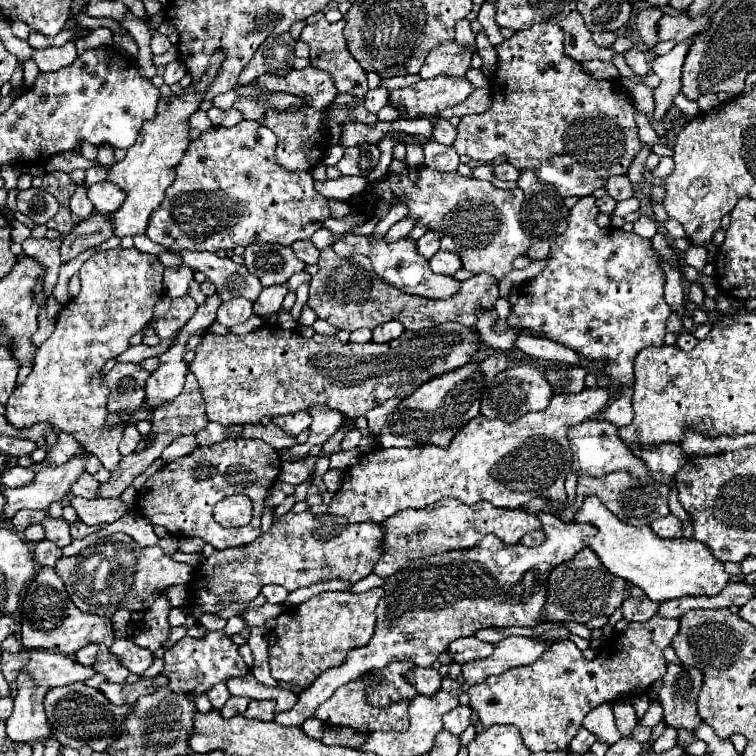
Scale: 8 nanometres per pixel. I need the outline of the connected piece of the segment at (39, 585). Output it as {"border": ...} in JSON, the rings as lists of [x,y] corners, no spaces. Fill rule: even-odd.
{"border":[[[42,566],[36,578],[28,584],[22,598],[22,644],[26,650],[42,648],[58,654],[74,654],[90,642],[110,646],[114,642],[114,626],[110,618],[80,612],[70,600],[62,578],[54,568]]]}

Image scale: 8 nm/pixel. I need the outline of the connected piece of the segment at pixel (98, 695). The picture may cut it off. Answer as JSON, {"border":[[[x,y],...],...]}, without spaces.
{"border":[[[74,682],[68,686],[50,688],[44,696],[44,708],[48,716],[48,724],[52,728],[52,736],[58,738],[62,746],[80,750],[82,746],[90,746],[96,752],[106,752],[108,744],[114,744],[120,738],[122,722],[134,710],[134,704],[112,704],[98,688],[90,688],[84,682]]]}

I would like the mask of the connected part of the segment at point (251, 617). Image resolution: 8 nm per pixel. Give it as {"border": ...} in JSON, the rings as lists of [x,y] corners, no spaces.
{"border":[[[265,603],[262,606],[243,611],[240,615],[244,616],[248,626],[262,626],[269,619],[277,618],[283,612],[282,605]]]}

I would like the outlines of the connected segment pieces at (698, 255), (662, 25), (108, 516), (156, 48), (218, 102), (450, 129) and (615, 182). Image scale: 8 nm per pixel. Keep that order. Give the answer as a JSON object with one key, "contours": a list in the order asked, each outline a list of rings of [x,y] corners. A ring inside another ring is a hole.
{"contours":[[[[690,246],[684,252],[684,260],[688,266],[692,266],[696,270],[704,270],[704,266],[708,264],[708,250],[704,246]]],[[[682,12],[680,16],[670,16],[670,14],[662,14],[662,18],[658,20],[658,42],[666,42],[666,40],[688,40],[690,36],[706,30],[708,24],[708,16],[702,16],[698,20],[690,20],[686,12]]],[[[74,496],[70,500],[70,506],[76,510],[78,518],[88,524],[88,526],[96,526],[96,524],[110,524],[118,518],[124,516],[124,512],[128,510],[120,498],[98,498],[98,500],[86,500],[86,498],[78,498]]],[[[154,32],[154,34],[152,34],[152,52],[154,52],[154,54],[164,54],[168,48],[170,48],[168,36],[164,36],[164,34],[160,34],[160,32]]],[[[226,92],[226,94],[218,94],[214,100],[214,108],[226,112],[226,110],[232,110],[234,102],[236,102],[236,92]]],[[[434,120],[434,134],[432,138],[440,144],[452,146],[456,142],[456,128],[448,120]]],[[[614,175],[606,182],[607,194],[613,199],[629,199],[633,196],[634,190],[630,188],[630,182],[626,180],[626,175]]]]}

